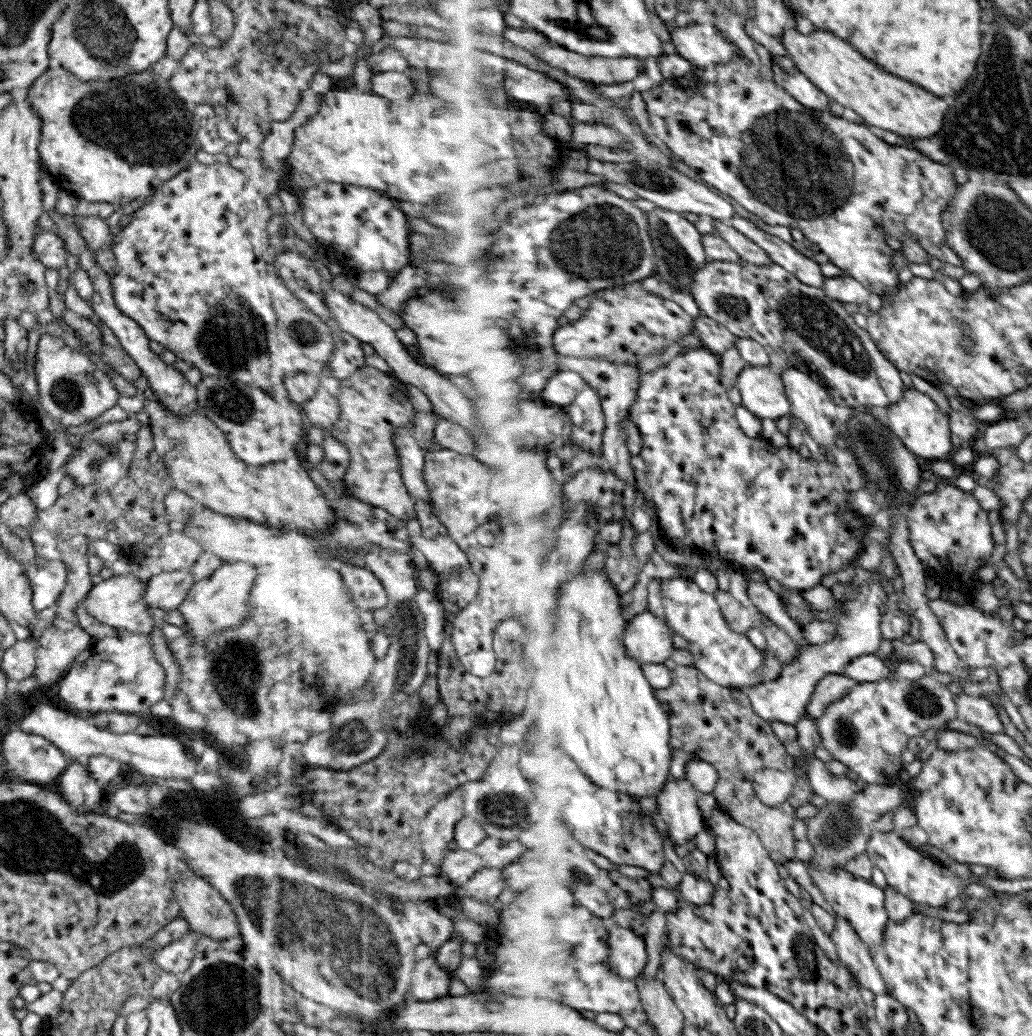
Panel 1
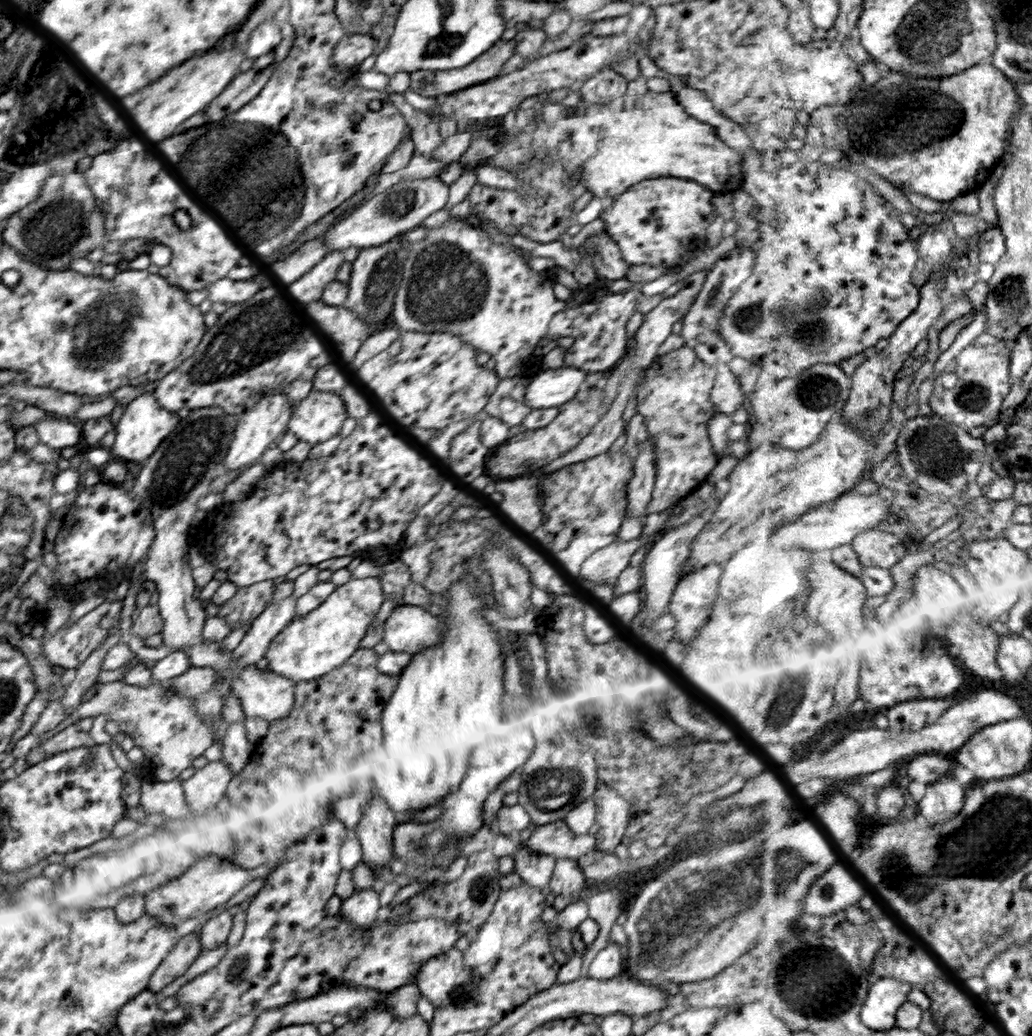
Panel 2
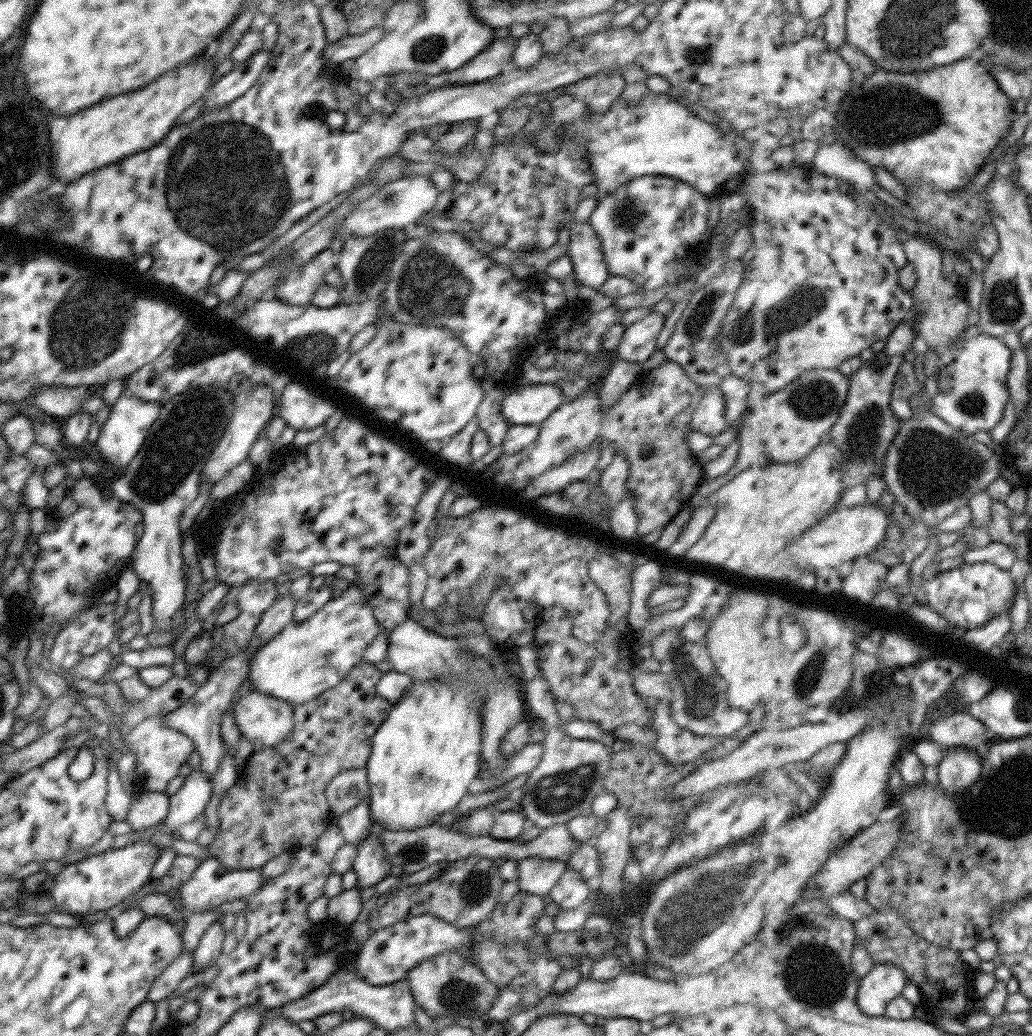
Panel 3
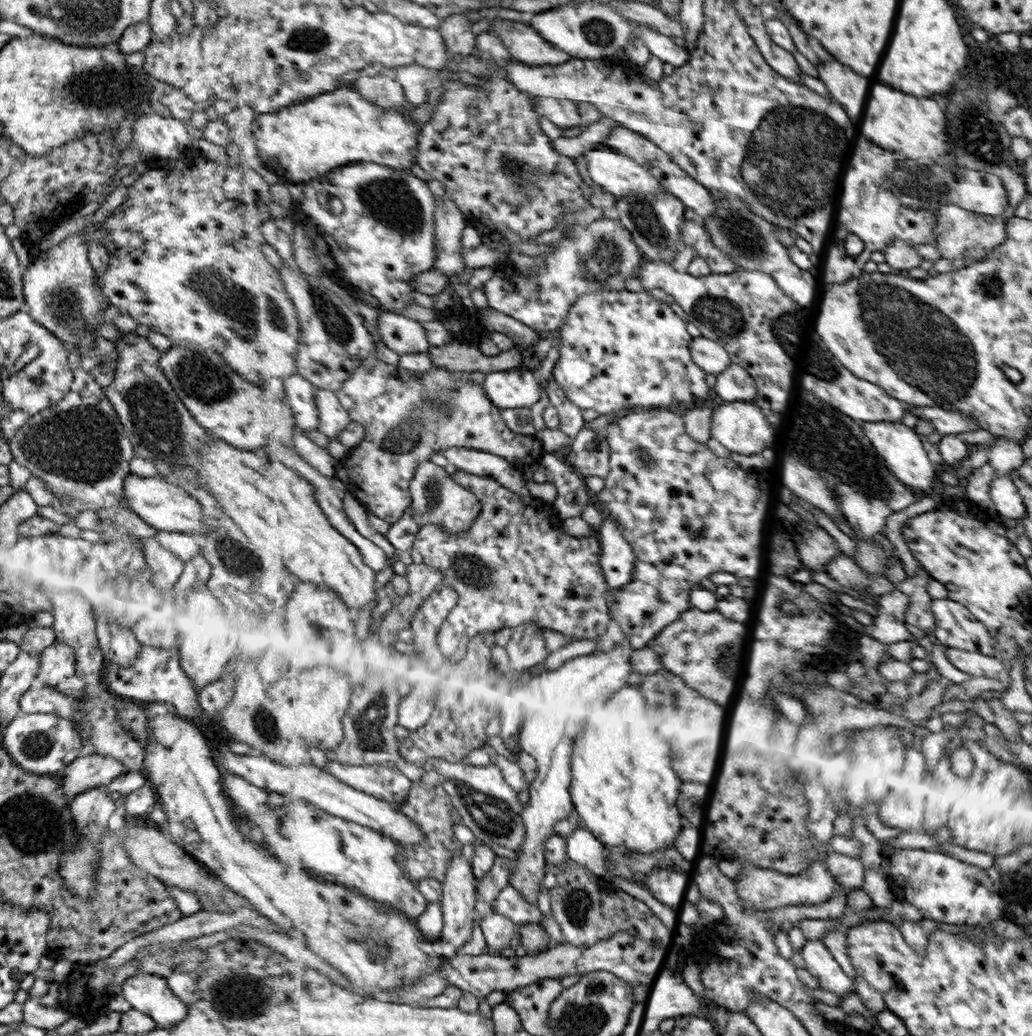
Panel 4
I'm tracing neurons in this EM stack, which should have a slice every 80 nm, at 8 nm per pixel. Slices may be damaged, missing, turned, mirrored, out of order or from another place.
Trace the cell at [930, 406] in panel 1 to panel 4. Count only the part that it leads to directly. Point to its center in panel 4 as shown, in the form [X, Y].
[900, 447]

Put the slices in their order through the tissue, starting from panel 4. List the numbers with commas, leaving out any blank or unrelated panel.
4, 3, 2, 1

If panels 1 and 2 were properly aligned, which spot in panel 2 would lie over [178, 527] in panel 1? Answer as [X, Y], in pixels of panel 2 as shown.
[866, 515]

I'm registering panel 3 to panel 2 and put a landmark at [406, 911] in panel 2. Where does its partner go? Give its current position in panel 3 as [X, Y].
[396, 909]

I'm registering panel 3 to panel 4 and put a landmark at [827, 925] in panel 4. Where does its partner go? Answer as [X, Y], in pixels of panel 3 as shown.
[202, 920]

